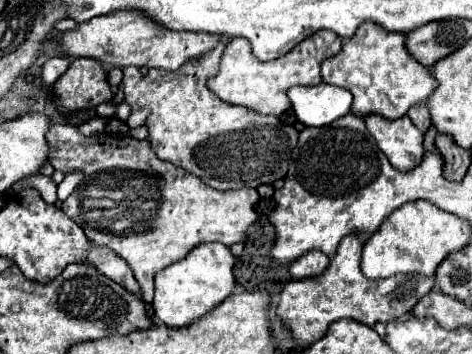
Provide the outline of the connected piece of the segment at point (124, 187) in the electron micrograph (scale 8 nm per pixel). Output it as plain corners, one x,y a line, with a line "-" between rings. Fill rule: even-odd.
54,124
50,126
46,140
50,142
50,164
54,170
64,174
80,170
84,172
84,180
76,186
76,190
62,202
62,210
68,218
72,218
78,226
82,226
86,238
94,246
106,246
114,254
126,260
134,278
142,288
142,300
152,302
154,298
154,276
162,268
184,258
194,246
202,242
222,242
232,246
236,242
246,240
246,228
258,220
254,204
258,202
258,192
250,188
242,190
214,190
206,186
194,174
156,158
150,150
148,140
134,140
130,136
110,136
110,134
94,134
90,138
82,136
72,124

